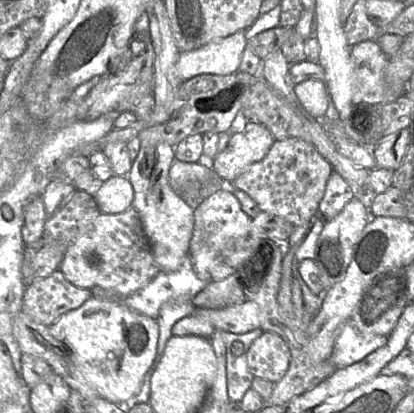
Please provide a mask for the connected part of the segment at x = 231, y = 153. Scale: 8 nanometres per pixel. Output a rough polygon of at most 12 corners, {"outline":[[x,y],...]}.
{"outline":[[242,121],[211,169],[232,183],[262,160],[275,139]]}

